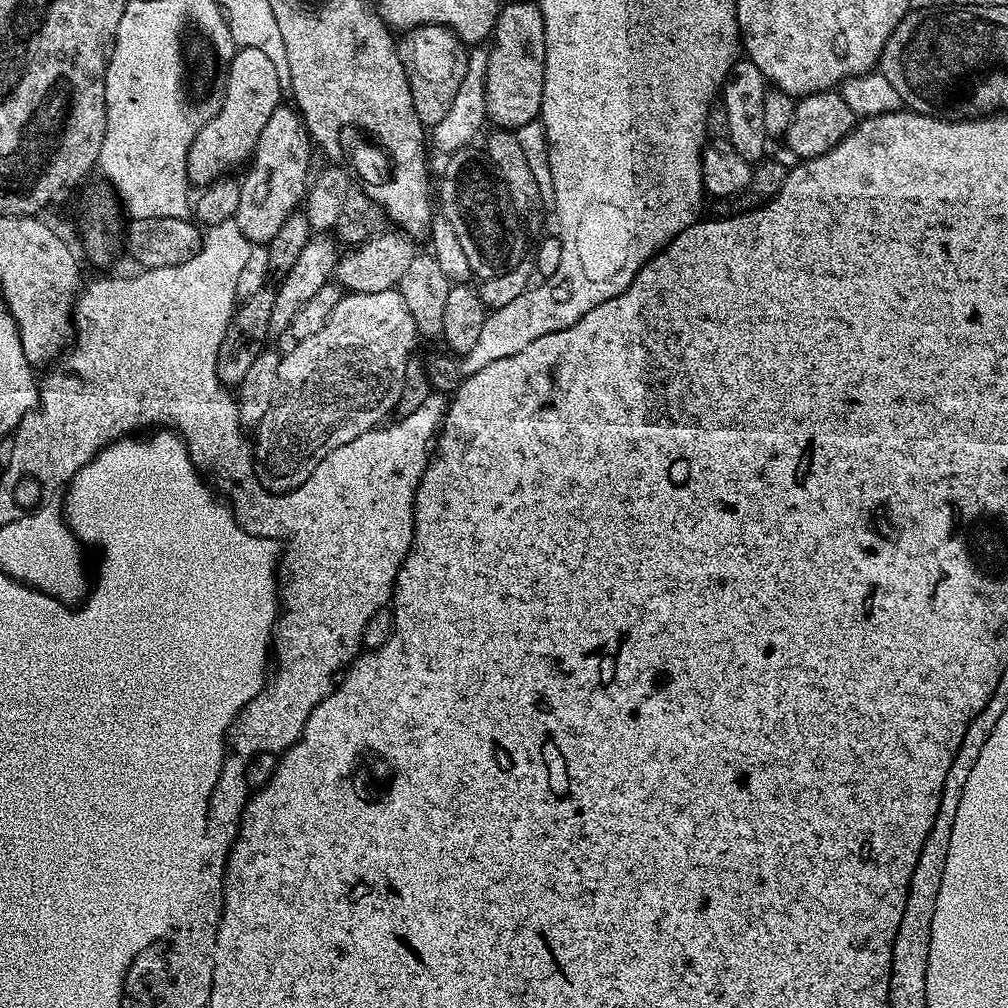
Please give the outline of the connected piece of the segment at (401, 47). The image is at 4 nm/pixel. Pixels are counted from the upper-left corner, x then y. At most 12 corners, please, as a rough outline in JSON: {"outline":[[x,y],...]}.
{"outline":[[441,24],[399,37],[414,114],[442,122],[469,49]]}

